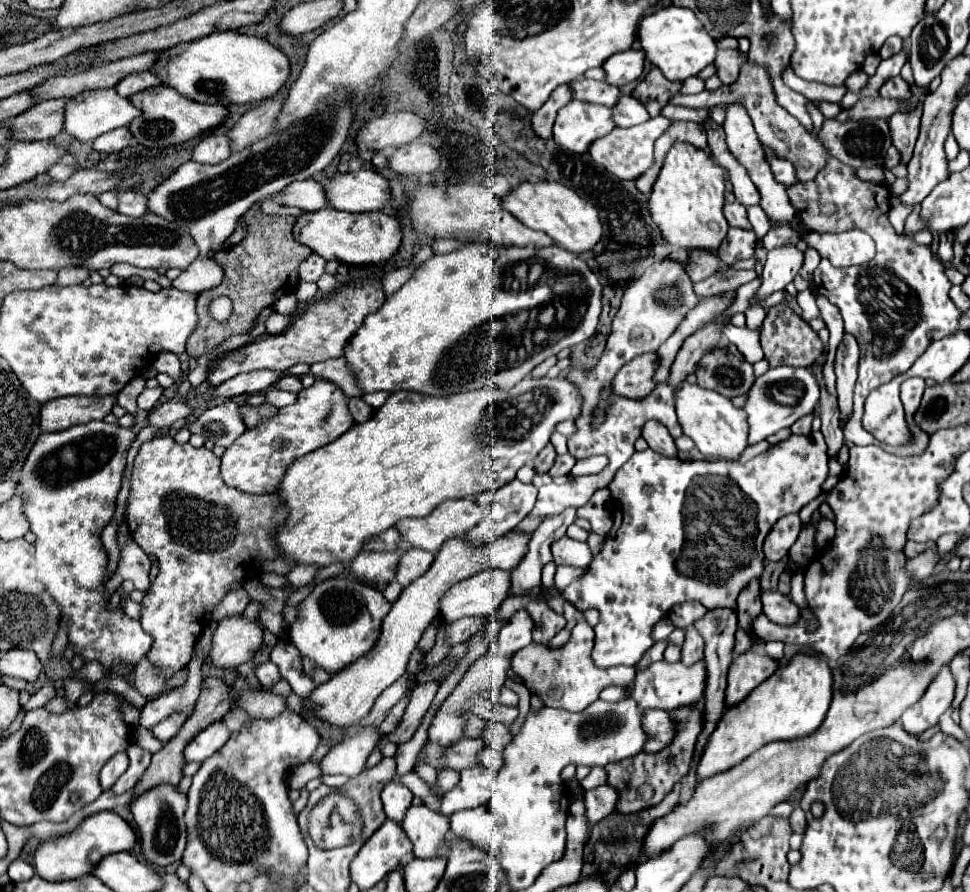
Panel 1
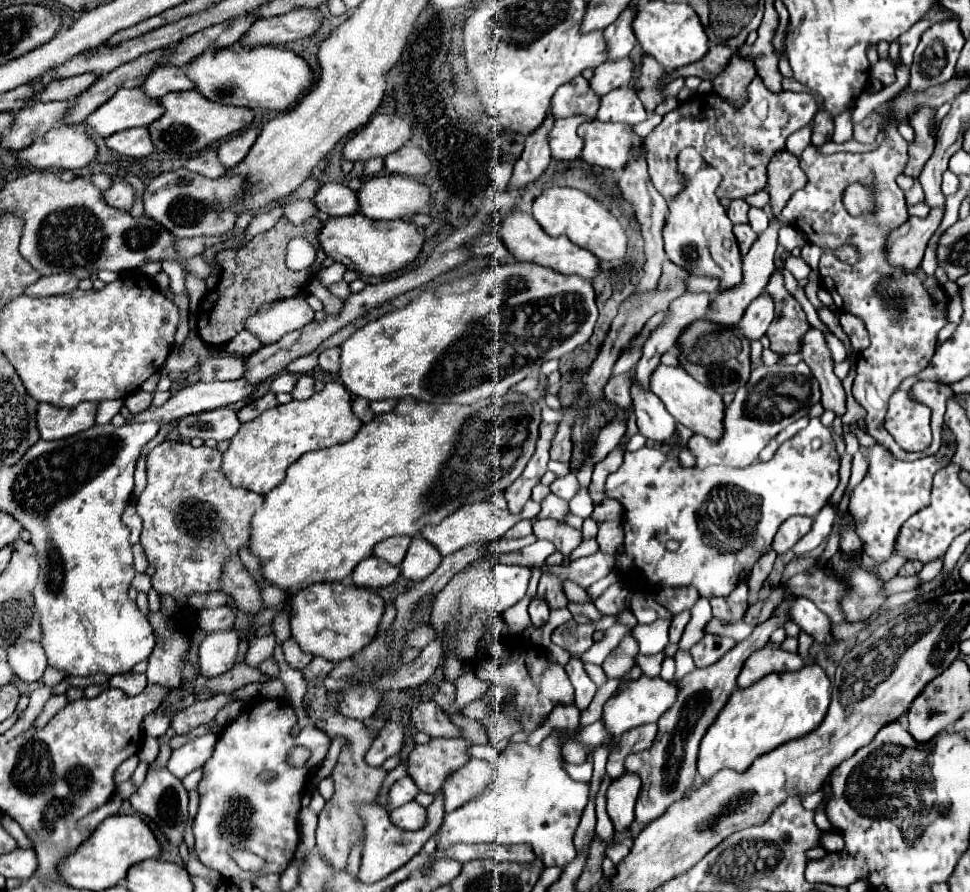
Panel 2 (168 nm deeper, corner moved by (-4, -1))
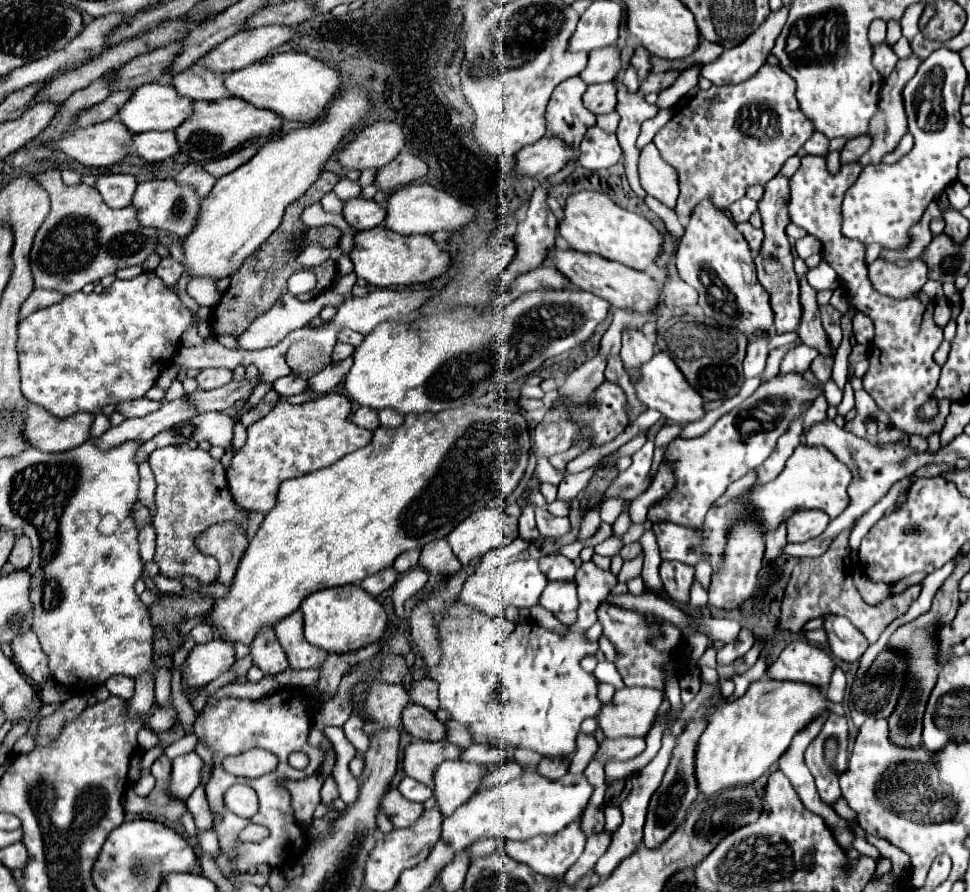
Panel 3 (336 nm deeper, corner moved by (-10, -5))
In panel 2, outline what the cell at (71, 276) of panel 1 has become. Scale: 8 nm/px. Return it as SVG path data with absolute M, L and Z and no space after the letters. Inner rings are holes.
M58 273L58 275L48 275L48 277L40 277L38 283L30 285L24 293L32 295L32 297L48 297L48 295L64 295L70 293L78 287L80 279L68 273Z

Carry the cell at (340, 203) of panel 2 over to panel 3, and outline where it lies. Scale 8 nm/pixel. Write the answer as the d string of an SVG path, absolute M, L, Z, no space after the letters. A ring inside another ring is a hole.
M350 199L344 203L344 219L358 231L374 229L384 225L386 207L378 205L374 199Z

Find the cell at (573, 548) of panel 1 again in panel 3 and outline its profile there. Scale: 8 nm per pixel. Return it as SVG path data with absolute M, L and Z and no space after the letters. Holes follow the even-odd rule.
M536 507L536 525L542 537L552 537L552 539L560 539L570 531L570 521L568 517L554 517L548 513L548 509Z

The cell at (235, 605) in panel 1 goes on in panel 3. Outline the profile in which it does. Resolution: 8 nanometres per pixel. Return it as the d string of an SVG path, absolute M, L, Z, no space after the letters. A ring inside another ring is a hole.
M198 623L196 627L192 627L190 637L200 645L200 643L208 643L214 639L214 629L208 623Z

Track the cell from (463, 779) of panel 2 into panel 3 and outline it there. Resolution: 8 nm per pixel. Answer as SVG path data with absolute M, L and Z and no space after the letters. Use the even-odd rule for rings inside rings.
M462 759L444 761L438 765L434 773L434 797L444 817L452 815L476 793L482 771L482 765L466 763Z

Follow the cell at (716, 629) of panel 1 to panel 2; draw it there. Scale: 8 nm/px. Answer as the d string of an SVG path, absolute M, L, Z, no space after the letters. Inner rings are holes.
M742 581L742 585L738 585L738 589L734 589L734 593L730 593L730 597L716 597L710 601L712 605L712 615L724 623L732 623L732 621L740 621L748 609L748 589L746 589L746 581Z

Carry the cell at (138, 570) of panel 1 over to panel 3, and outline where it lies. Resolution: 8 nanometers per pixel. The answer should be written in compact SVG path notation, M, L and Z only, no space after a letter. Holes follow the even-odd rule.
M146 525L144 529L140 529L138 533L138 543L140 543L140 557L144 563L152 561L154 557L154 545L156 545L156 533L152 525Z

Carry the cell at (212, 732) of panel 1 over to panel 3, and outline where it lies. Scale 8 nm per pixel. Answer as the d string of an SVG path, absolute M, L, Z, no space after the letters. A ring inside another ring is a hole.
M196 753L180 755L172 761L172 773L166 787L166 793L178 801L186 801L192 791L200 785L202 759Z

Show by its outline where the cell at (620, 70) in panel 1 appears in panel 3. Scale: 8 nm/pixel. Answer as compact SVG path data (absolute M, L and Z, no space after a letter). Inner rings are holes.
M612 81L604 85L590 85L582 95L582 101L584 101L584 107L594 115L610 113L616 107L616 87L612 85Z

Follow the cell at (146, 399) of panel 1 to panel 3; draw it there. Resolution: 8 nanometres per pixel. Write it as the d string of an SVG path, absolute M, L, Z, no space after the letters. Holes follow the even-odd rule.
M136 399L136 401L120 401L116 403L116 409L124 415L124 417L144 417L146 413L152 413L156 409L160 409L160 401L148 401L148 399Z

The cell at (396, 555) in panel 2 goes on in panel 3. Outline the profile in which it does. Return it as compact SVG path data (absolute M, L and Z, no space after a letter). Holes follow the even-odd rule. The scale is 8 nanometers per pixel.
M412 549L412 551L406 551L406 553L402 553L400 557L396 557L396 561L394 561L394 571L396 573L400 573L400 575L404 575L406 571L410 571L412 567L416 567L418 565L418 557L420 557L420 551L418 549Z

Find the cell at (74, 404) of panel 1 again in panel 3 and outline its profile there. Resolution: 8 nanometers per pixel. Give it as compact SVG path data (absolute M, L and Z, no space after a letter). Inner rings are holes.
M30 403L24 411L24 439L40 451L60 453L82 445L90 439L92 413L76 413L66 419L52 417L46 409Z

